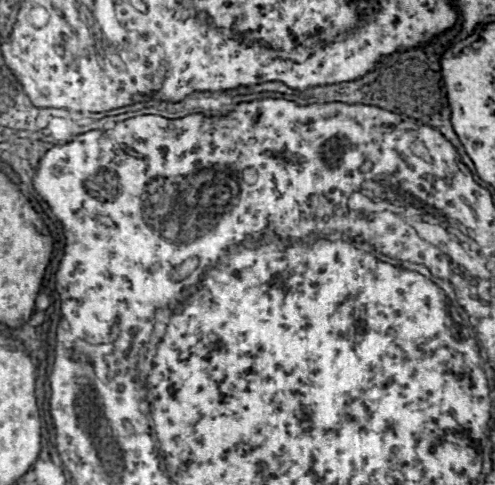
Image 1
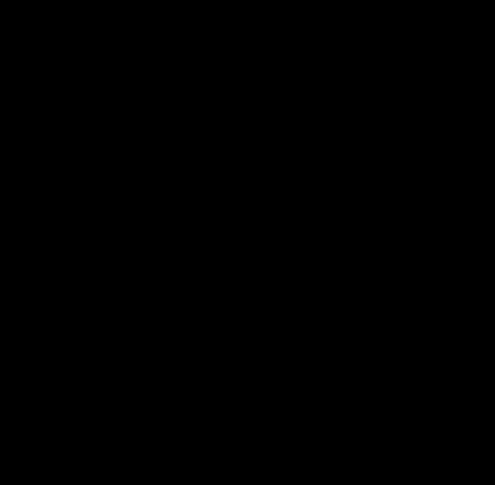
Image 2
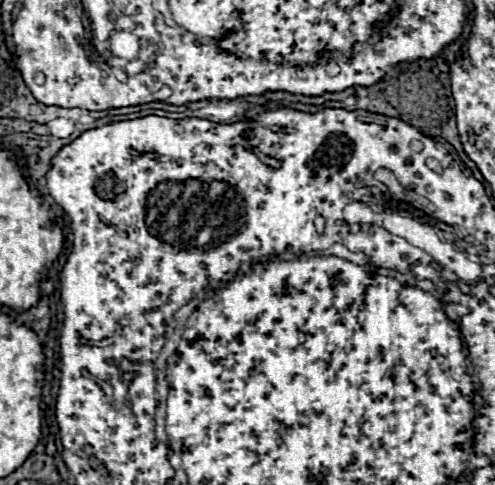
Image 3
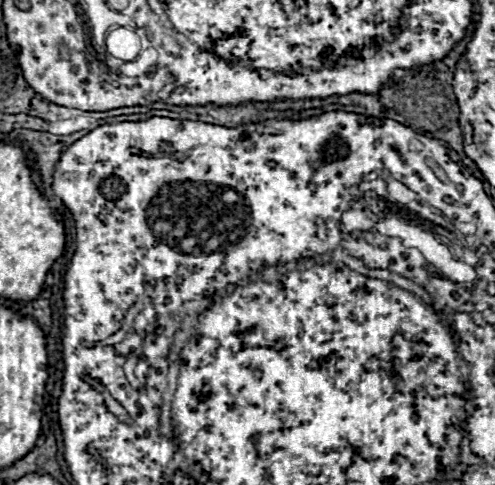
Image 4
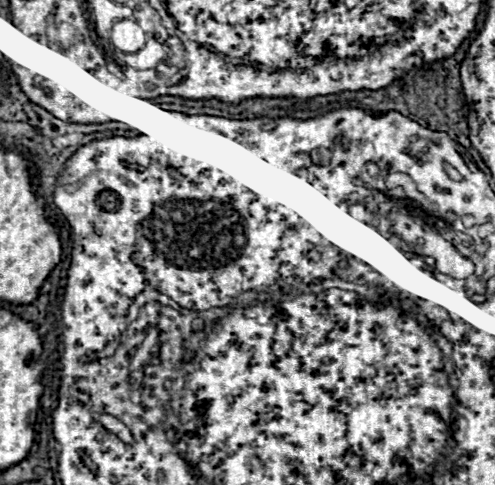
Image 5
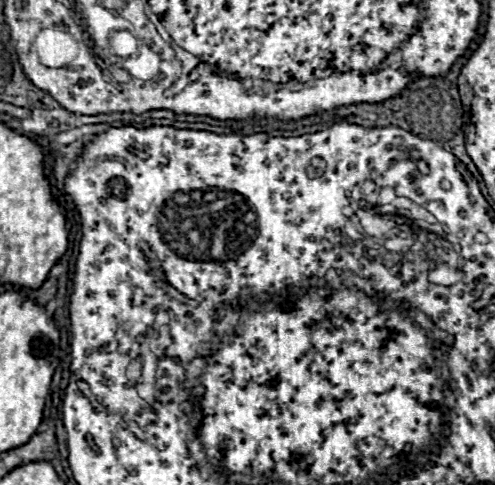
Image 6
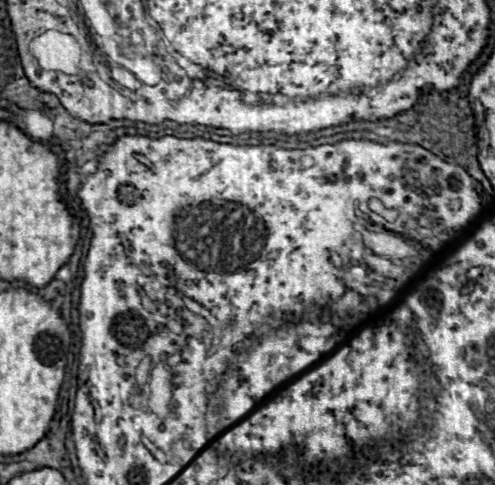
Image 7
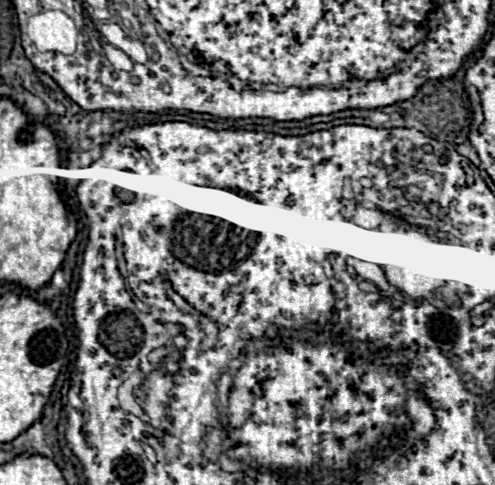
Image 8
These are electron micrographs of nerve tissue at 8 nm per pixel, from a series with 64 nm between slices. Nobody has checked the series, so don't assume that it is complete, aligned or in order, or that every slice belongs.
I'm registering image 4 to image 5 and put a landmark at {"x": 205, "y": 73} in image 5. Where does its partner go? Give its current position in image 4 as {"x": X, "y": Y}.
{"x": 201, "y": 81}

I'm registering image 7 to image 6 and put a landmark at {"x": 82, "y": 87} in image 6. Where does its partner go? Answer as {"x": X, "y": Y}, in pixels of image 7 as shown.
{"x": 86, "y": 92}

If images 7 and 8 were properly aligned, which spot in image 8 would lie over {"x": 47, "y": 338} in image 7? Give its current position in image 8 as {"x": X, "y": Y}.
{"x": 40, "y": 345}

